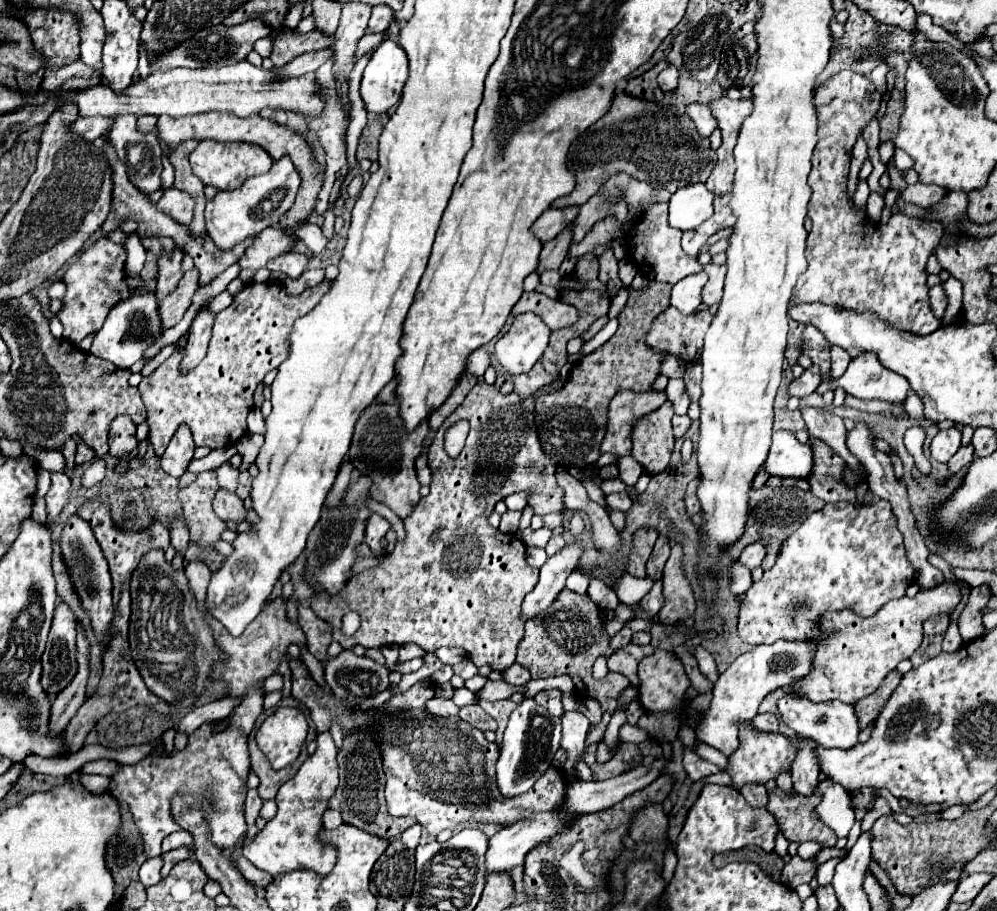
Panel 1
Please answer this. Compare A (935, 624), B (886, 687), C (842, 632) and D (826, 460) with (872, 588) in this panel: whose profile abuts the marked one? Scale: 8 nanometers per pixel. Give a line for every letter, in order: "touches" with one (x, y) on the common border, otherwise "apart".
A: apart
B: apart
C: touches (853, 612)
D: touches (842, 501)

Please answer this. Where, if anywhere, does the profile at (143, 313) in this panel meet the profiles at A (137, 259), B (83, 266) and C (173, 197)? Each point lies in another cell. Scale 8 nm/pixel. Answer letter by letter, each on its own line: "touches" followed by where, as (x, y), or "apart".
A: apart
B: touches (117, 304)
C: apart

